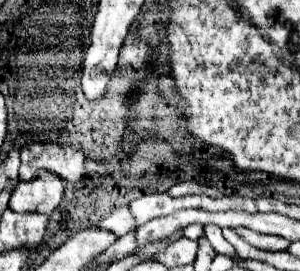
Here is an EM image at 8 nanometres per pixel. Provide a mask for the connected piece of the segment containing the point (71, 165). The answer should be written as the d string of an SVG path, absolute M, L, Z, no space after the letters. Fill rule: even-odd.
M56 140L24 146L20 150L20 160L20 180L24 182L38 178L40 170L50 170L52 174L58 174L58 178L62 178L66 184L76 184L86 176L84 154L78 148L60 144Z

